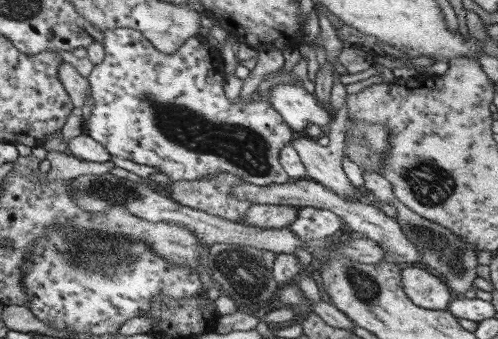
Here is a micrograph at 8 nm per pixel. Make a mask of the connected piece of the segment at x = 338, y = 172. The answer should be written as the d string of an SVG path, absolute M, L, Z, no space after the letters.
M345 104L339 108L341 120L335 120L333 146L321 146L305 134L294 134L289 145L295 149L307 178L328 188L333 194L345 200L358 200L358 190L351 185L341 169L345 127L349 125L349 115Z

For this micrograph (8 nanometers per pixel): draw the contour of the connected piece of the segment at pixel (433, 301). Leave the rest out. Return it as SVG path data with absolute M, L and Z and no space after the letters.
M420 265L401 269L401 286L404 296L419 308L427 310L446 309L453 298L449 288Z

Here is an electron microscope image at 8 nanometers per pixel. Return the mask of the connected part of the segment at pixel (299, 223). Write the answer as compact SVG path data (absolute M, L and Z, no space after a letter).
M304 207L297 214L297 218L293 220L293 223L289 224L288 228L302 242L327 239L337 233L340 225L339 219L333 212L313 207Z

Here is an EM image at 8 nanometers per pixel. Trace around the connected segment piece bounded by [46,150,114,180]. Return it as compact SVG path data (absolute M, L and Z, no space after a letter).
M49 150L46 152L49 161L49 169L46 171L47 180L72 179L81 174L103 174L109 173L109 168L113 168L113 163L90 162L75 158L68 152L57 152Z

